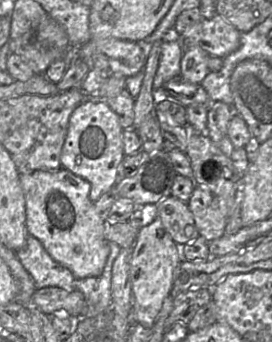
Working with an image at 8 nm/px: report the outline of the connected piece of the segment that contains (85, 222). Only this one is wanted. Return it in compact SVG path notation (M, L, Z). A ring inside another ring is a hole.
M63 167L55 172L38 170L31 174L19 174L19 179L25 196L29 234L37 238L50 256L69 269L75 278L100 276L110 254L110 242L104 237L104 219L89 198L90 183Z

